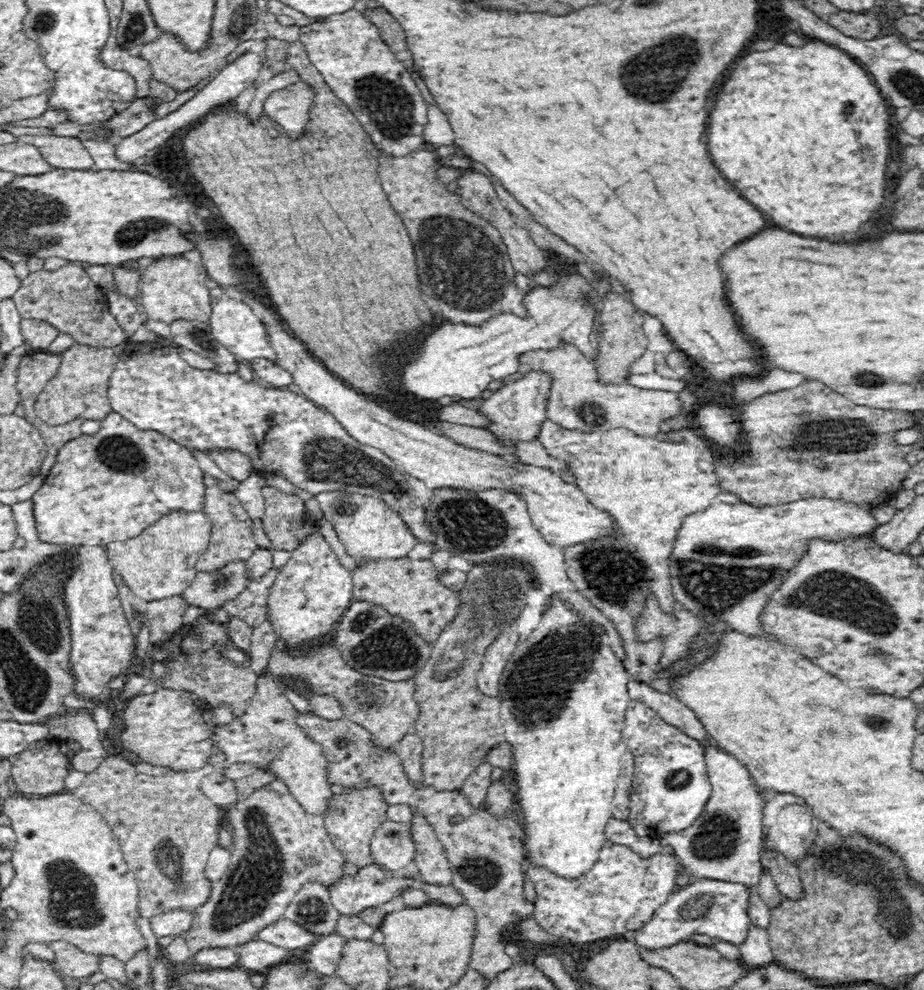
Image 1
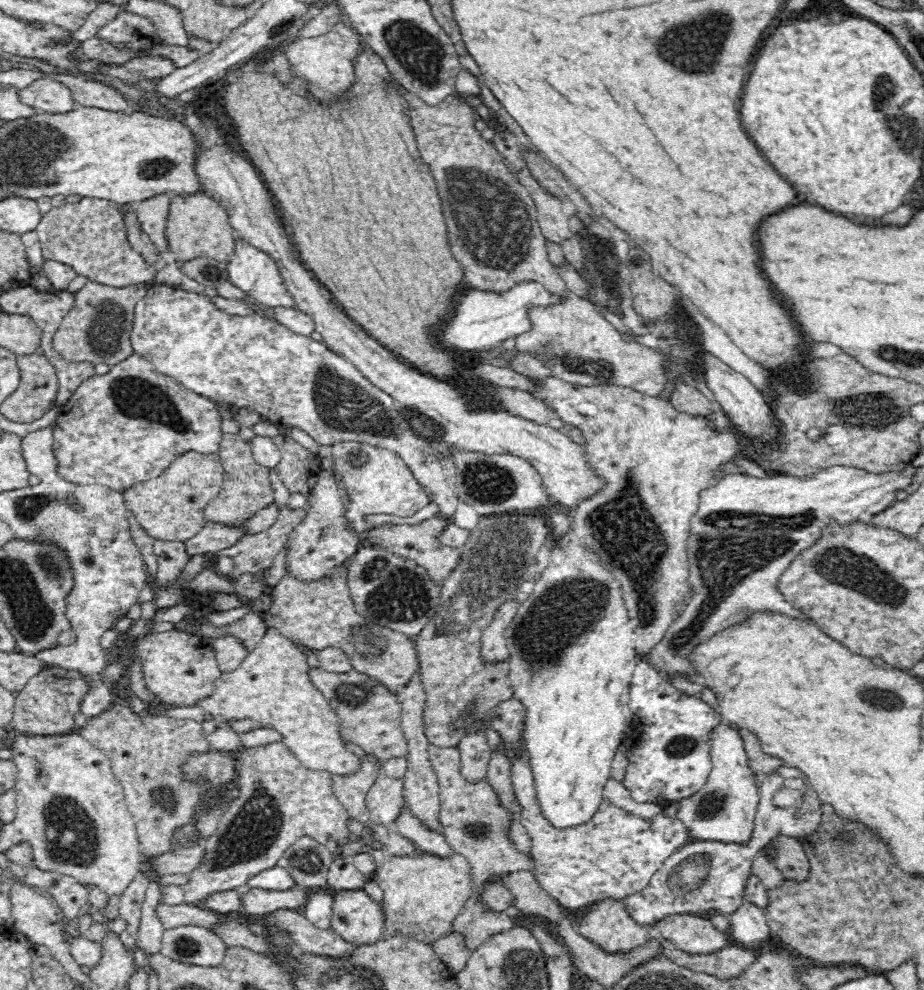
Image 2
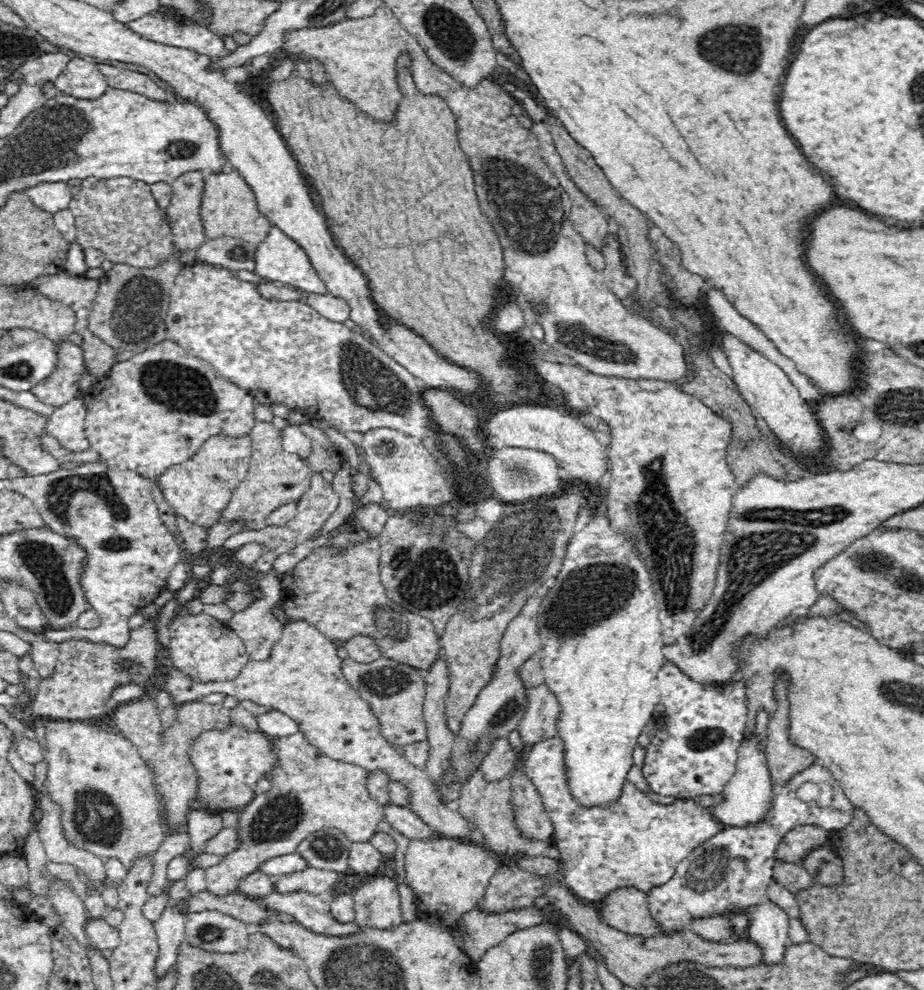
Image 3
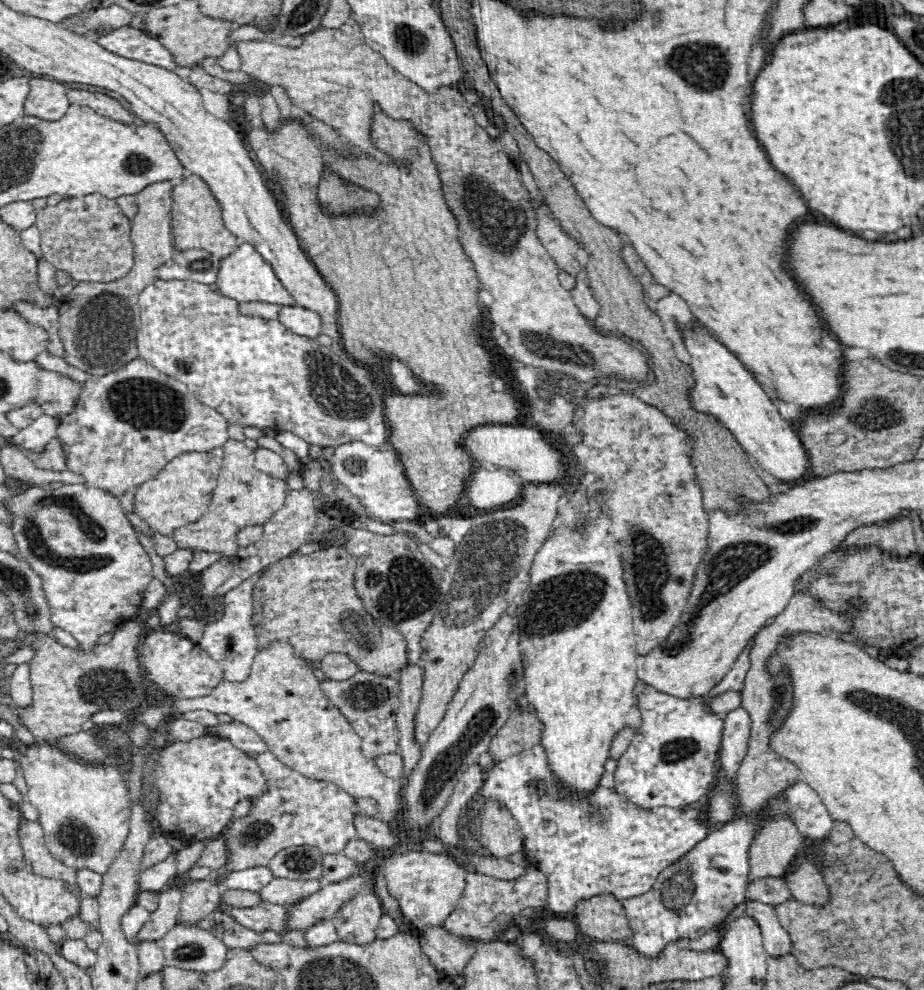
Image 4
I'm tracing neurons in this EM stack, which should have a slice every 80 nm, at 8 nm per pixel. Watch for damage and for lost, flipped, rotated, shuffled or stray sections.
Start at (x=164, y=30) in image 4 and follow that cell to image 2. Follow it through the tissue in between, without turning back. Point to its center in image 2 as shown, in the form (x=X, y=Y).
(x=207, y=18)

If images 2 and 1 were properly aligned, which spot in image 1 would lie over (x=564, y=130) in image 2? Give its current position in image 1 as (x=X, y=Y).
(x=535, y=171)

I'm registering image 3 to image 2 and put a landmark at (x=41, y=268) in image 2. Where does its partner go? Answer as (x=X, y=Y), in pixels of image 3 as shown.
(x=74, y=250)

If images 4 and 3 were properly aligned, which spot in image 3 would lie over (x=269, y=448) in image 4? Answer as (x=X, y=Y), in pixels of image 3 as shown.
(x=299, y=433)

